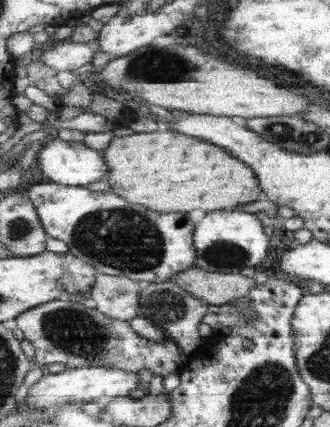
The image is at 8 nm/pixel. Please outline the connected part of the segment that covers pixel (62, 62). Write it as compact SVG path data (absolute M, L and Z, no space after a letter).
M98 40L79 44L78 42L55 42L55 46L47 46L42 54L35 56L38 62L50 67L53 72L63 70L80 70L84 73L90 67L95 52L100 50Z

